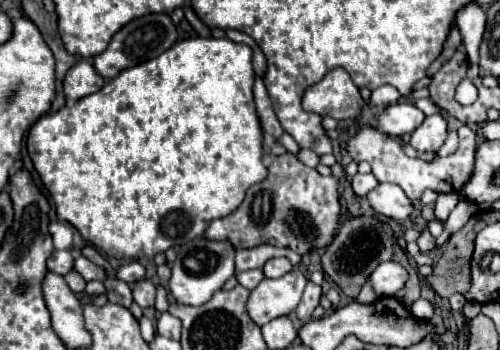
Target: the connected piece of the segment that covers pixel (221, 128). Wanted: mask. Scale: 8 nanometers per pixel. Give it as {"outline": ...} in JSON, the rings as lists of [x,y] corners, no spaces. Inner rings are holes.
{"outline":[[[188,38],[176,42],[168,52],[162,52],[158,58],[138,64],[134,68],[126,68],[120,76],[112,78],[104,84],[102,90],[96,94],[84,96],[76,102],[66,104],[54,114],[42,116],[28,134],[28,154],[38,170],[46,190],[52,194],[56,202],[56,212],[60,220],[70,222],[78,232],[98,250],[106,252],[112,258],[126,258],[136,260],[142,256],[152,258],[158,252],[166,252],[172,246],[182,246],[196,236],[202,236],[208,224],[216,218],[224,218],[234,212],[246,196],[246,190],[264,180],[268,174],[266,166],[262,164],[262,126],[254,106],[254,66],[252,66],[252,48],[248,44],[232,42],[228,38]]]}

